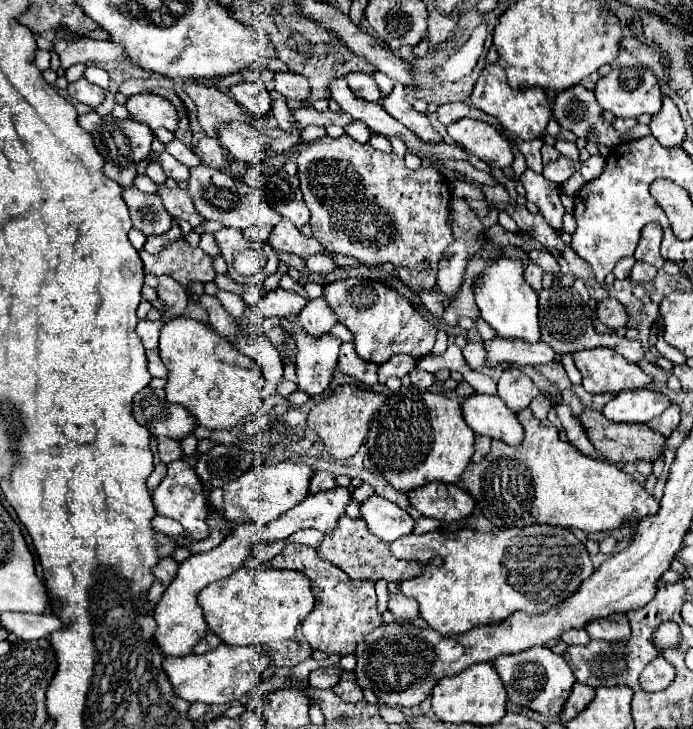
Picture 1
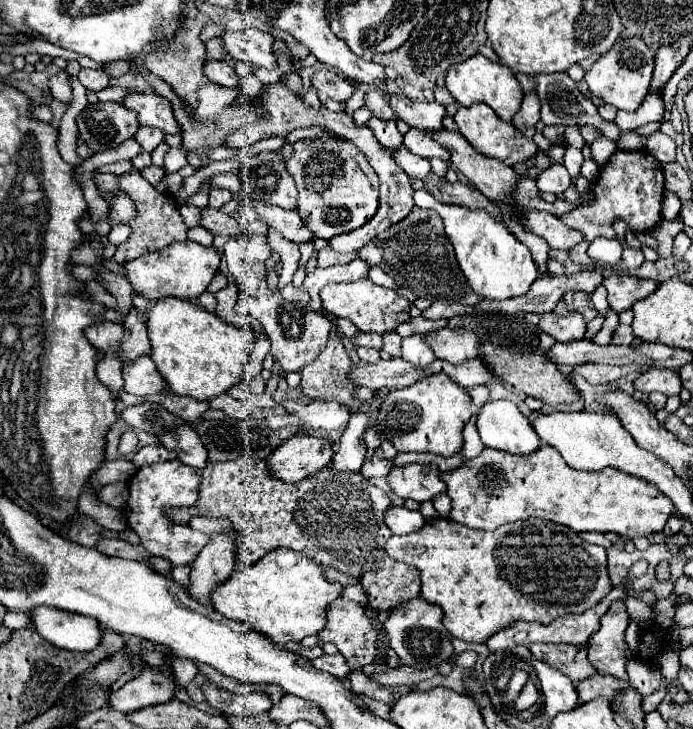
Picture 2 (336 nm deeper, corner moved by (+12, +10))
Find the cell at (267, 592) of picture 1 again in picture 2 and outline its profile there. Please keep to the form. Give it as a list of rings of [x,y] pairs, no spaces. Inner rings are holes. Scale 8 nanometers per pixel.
[[[276,549],[260,561],[232,575],[210,593],[212,607],[224,617],[244,621],[252,629],[264,633],[270,641],[284,647],[288,641],[300,641],[316,635],[326,625],[324,609],[340,595],[342,587],[324,579],[322,569],[312,559],[292,549]]]

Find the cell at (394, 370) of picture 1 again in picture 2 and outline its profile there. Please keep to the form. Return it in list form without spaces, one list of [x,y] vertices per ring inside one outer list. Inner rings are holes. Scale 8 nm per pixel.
[[[416,317],[416,319],[410,319],[406,321],[404,325],[398,325],[396,333],[400,337],[410,337],[410,335],[418,335],[418,333],[432,333],[432,331],[438,331],[442,327],[446,327],[448,321],[440,319],[440,321],[430,321],[430,319],[424,319],[424,317]]]

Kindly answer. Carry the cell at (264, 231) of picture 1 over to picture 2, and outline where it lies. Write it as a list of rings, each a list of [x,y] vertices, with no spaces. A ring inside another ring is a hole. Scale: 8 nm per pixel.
[[[184,241],[184,243],[172,243],[162,251],[148,253],[126,263],[126,277],[130,279],[132,289],[142,293],[150,301],[168,295],[192,299],[206,291],[218,267],[220,267],[220,255],[214,247],[204,247],[194,241]]]

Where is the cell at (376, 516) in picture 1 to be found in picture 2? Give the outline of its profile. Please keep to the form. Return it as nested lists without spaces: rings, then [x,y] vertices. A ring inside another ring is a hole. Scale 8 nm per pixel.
[[[390,507],[384,513],[384,521],[392,535],[408,535],[424,525],[424,517],[420,515],[420,511],[410,511],[406,507]]]

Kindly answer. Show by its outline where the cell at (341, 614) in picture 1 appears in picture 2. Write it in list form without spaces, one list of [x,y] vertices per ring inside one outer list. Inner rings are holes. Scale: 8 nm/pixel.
[[[346,599],[332,601],[326,607],[326,627],[318,633],[318,637],[320,637],[320,641],[334,643],[338,647],[338,651],[346,657],[346,663],[352,671],[360,671],[362,667],[370,665],[378,655],[378,649],[376,649],[378,633],[372,627],[370,617],[366,615],[366,611],[354,601],[346,601]]]

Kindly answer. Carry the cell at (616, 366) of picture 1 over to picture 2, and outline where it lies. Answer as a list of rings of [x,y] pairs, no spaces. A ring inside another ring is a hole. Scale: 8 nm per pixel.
[[[574,311],[568,317],[558,317],[554,313],[544,313],[540,321],[540,329],[550,333],[560,343],[572,343],[584,339],[586,333],[586,321],[584,317]]]

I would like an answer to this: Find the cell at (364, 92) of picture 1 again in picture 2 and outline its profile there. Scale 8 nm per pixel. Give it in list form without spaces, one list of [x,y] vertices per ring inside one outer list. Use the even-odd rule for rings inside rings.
[[[320,69],[314,73],[312,77],[312,85],[318,91],[322,103],[326,99],[334,99],[334,101],[348,101],[354,93],[354,87],[348,79],[344,79],[340,73],[332,71],[332,69]]]

